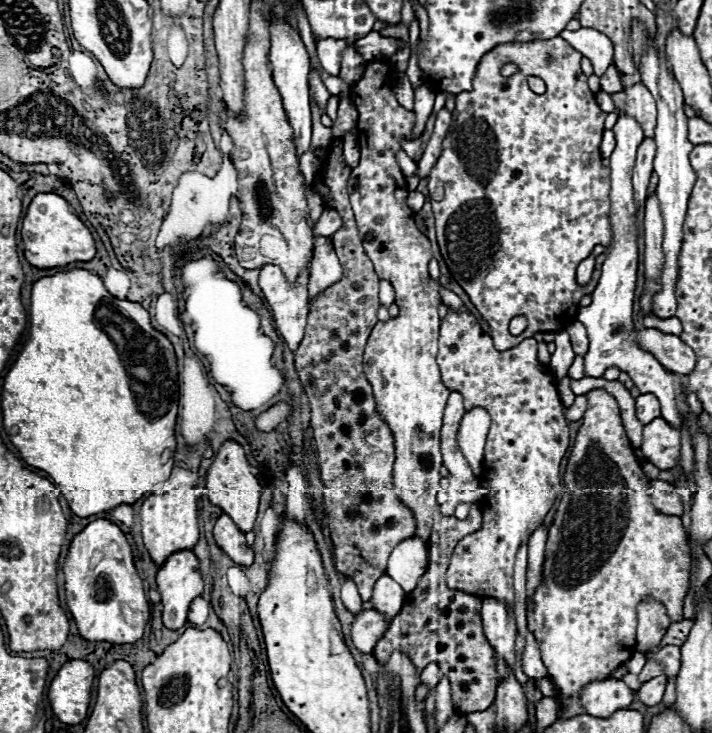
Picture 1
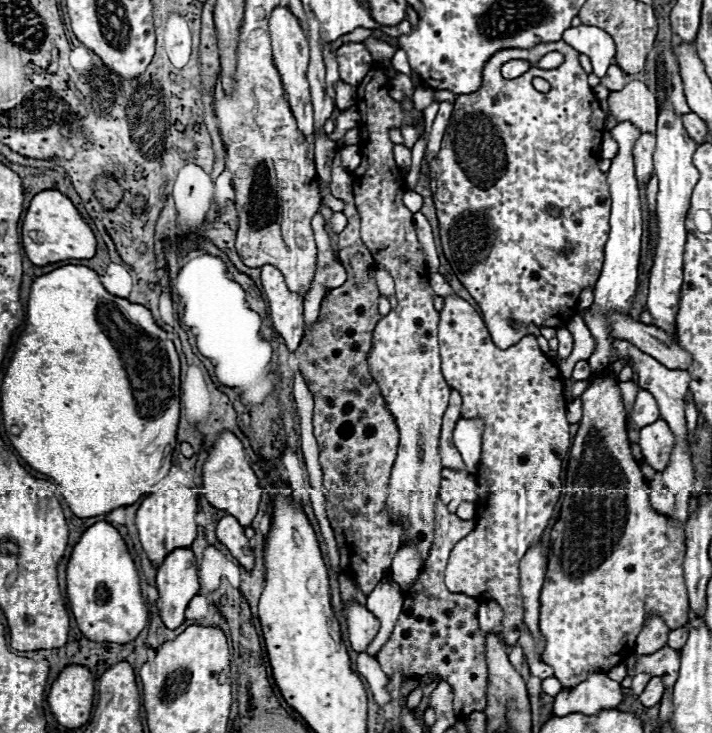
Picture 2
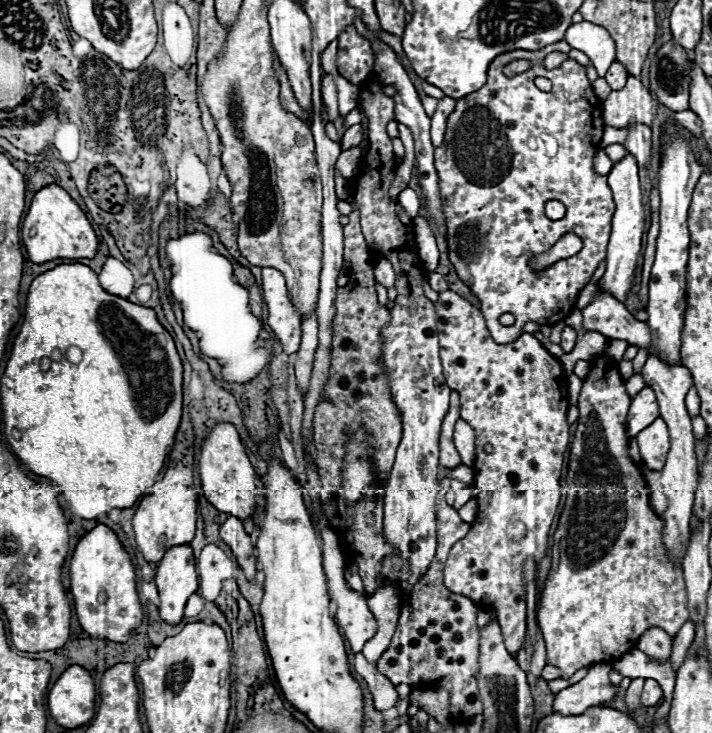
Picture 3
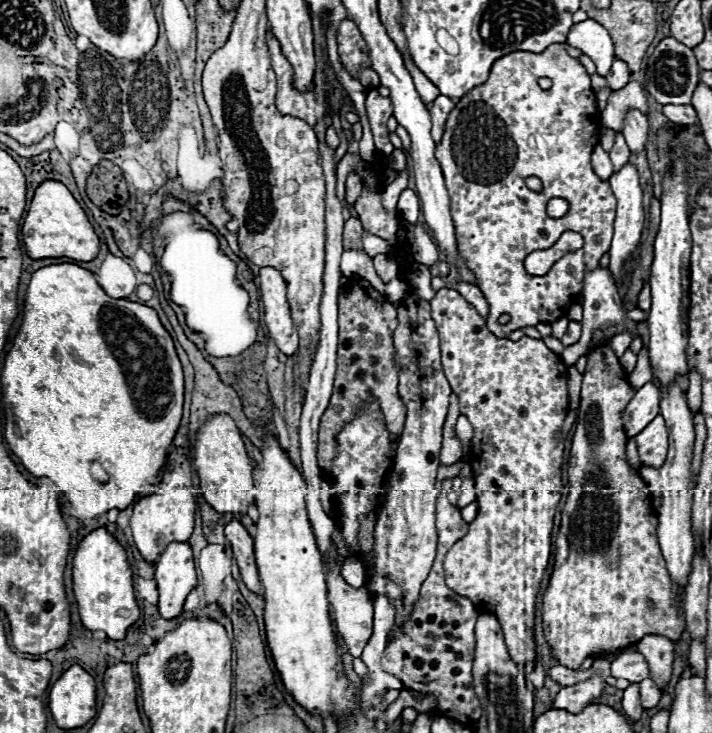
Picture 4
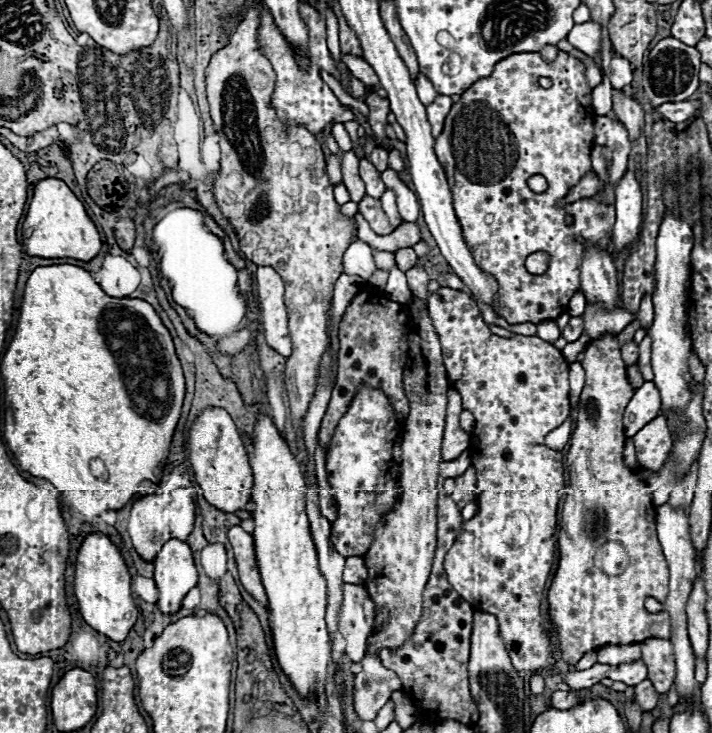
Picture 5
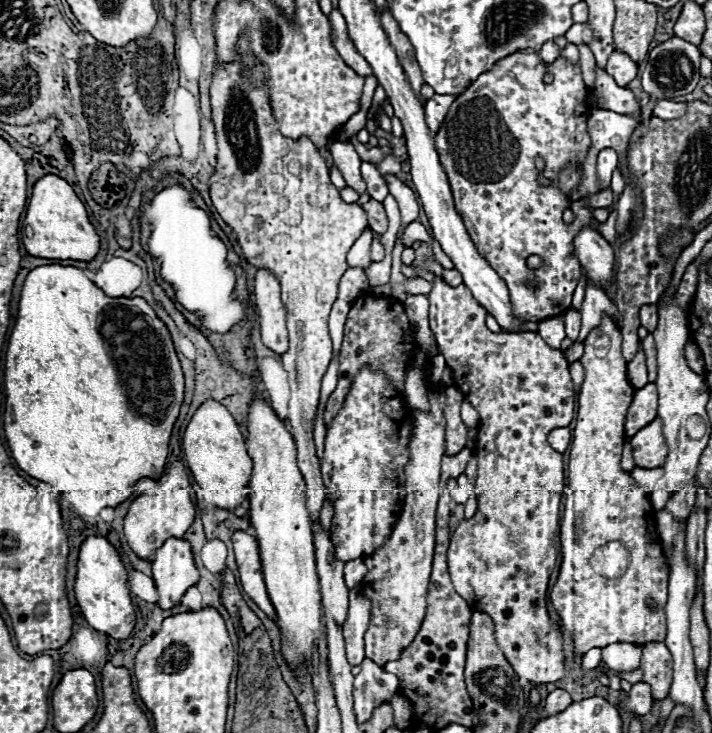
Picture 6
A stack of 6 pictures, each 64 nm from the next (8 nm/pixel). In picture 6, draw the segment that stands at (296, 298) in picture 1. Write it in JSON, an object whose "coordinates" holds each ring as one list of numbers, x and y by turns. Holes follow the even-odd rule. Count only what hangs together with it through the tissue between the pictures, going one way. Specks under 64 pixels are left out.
{"coordinates":[[260,268,256,272,254,298,262,330,262,342,276,354,284,354,288,350,286,310,280,300,280,282,270,270]]}

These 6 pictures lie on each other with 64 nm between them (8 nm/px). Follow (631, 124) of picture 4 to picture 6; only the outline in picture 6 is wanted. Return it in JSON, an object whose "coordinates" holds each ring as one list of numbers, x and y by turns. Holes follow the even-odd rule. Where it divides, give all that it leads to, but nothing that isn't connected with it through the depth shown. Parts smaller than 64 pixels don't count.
{"coordinates":[[596,70,596,86,594,86,600,94,600,102,604,108,616,112,616,114,624,114,624,116,638,116,638,102,634,98,634,94,628,88,620,88,616,86,616,82,602,70]]}

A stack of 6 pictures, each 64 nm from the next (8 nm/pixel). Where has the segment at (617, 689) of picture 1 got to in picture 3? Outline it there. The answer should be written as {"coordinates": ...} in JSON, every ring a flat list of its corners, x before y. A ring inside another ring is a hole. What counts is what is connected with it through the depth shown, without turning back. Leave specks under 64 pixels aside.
{"coordinates":[[594,664,578,684,558,692,554,698,554,712,566,716,584,714,590,708,606,706,616,700,616,686,608,678,610,668,610,664]]}

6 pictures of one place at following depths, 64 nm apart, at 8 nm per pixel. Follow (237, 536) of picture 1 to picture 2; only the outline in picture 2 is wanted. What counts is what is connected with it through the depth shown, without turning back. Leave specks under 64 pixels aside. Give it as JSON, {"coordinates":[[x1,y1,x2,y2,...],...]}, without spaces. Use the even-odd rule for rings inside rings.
{"coordinates":[[224,516,218,522,218,526,216,526,216,538,220,540,220,544,224,544,230,550,230,554,246,570,254,568,254,552,248,546,248,538,244,536,244,528,238,524,238,520,234,516]]}

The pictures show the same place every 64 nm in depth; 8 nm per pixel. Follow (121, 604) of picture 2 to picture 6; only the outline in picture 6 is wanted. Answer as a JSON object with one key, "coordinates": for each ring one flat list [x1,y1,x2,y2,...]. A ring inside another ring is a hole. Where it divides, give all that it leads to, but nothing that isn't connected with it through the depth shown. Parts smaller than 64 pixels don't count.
{"coordinates":[[88,536,78,554,78,574,76,574,76,600,86,618,86,622,116,640,130,636,136,624,136,610,128,590,128,572,116,552,116,548,104,536]]}

